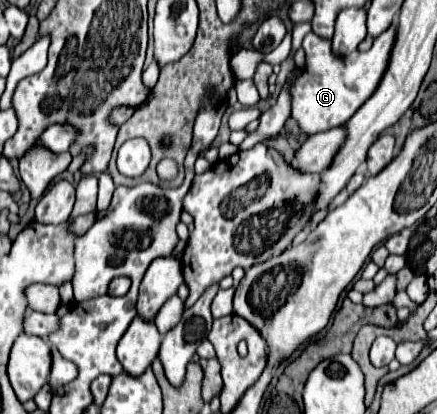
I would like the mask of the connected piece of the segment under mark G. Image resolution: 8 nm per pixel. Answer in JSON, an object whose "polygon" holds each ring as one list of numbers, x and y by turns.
{"polygon":[[394,22,374,40,374,46,368,52,354,50,348,56,334,56,330,40,324,40,314,32,304,38,302,48,306,52,306,68,292,88,292,118,298,120,300,128,306,134,326,132,330,128,342,126,356,114,356,110,370,98,370,94,374,94,378,82,382,80,382,74,386,72,386,62,390,60,396,32,398,24]]}

